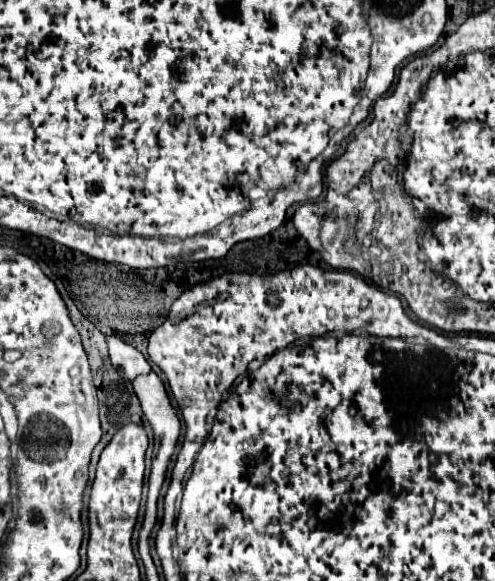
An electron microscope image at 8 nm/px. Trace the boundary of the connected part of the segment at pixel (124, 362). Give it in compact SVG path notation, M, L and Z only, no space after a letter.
M110 335L108 349L110 349L112 365L120 371L120 375L126 381L134 381L138 375L146 375L152 371L150 363L144 359L144 355L138 349L134 349L132 345L124 343L120 337Z

